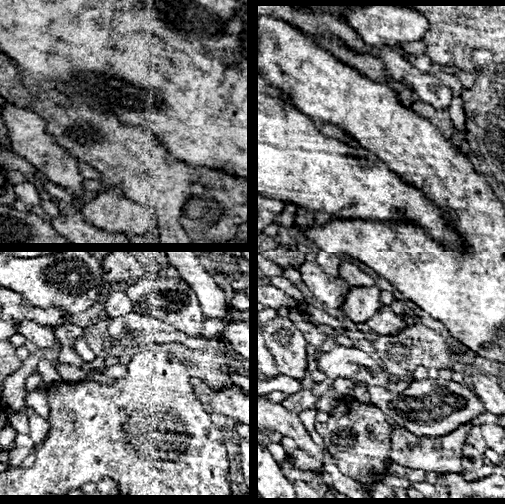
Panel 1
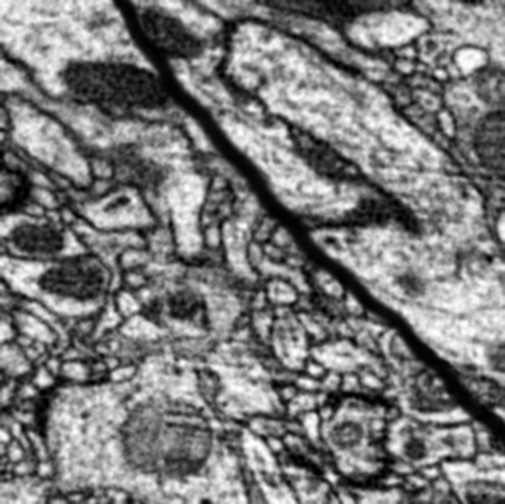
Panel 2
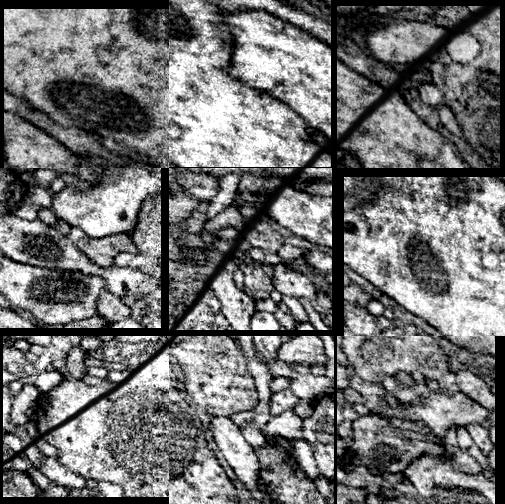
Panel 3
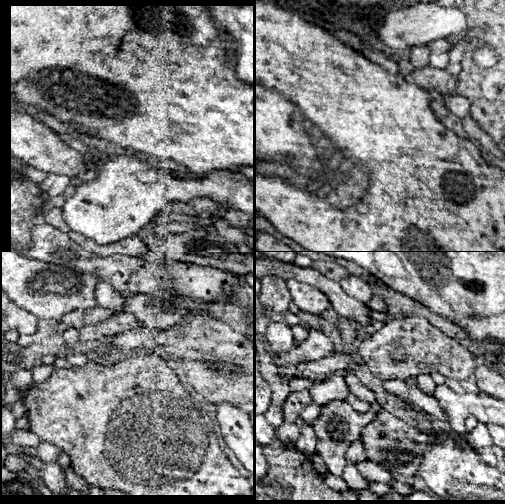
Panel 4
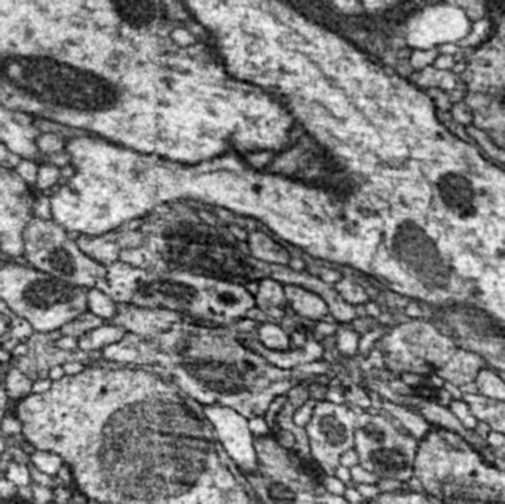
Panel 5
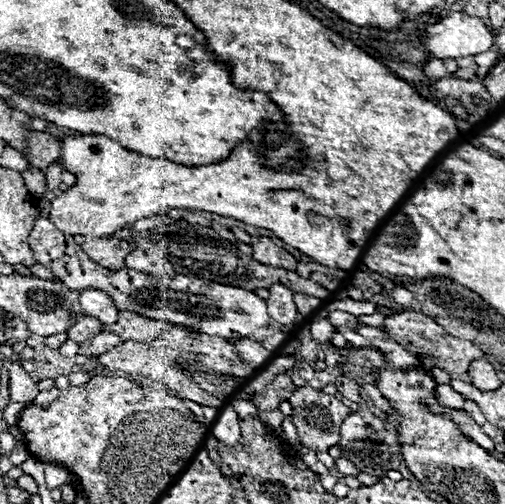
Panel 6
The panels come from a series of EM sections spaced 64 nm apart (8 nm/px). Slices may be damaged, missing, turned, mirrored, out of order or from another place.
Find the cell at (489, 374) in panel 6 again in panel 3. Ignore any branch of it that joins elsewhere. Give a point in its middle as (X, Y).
(472, 387)

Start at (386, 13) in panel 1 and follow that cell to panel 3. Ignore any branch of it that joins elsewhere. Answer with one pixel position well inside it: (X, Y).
(400, 43)

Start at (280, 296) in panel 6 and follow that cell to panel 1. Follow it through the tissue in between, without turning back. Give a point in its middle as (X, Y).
(271, 298)

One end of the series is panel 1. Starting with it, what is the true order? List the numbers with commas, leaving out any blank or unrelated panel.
1, 2, 3, 4, 5, 6

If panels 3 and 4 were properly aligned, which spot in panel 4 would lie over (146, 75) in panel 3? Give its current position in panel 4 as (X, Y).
(148, 67)

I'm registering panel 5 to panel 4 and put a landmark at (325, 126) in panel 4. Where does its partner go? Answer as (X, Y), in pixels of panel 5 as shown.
(322, 127)

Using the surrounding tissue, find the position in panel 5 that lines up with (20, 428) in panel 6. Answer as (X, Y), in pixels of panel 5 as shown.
(14, 422)

